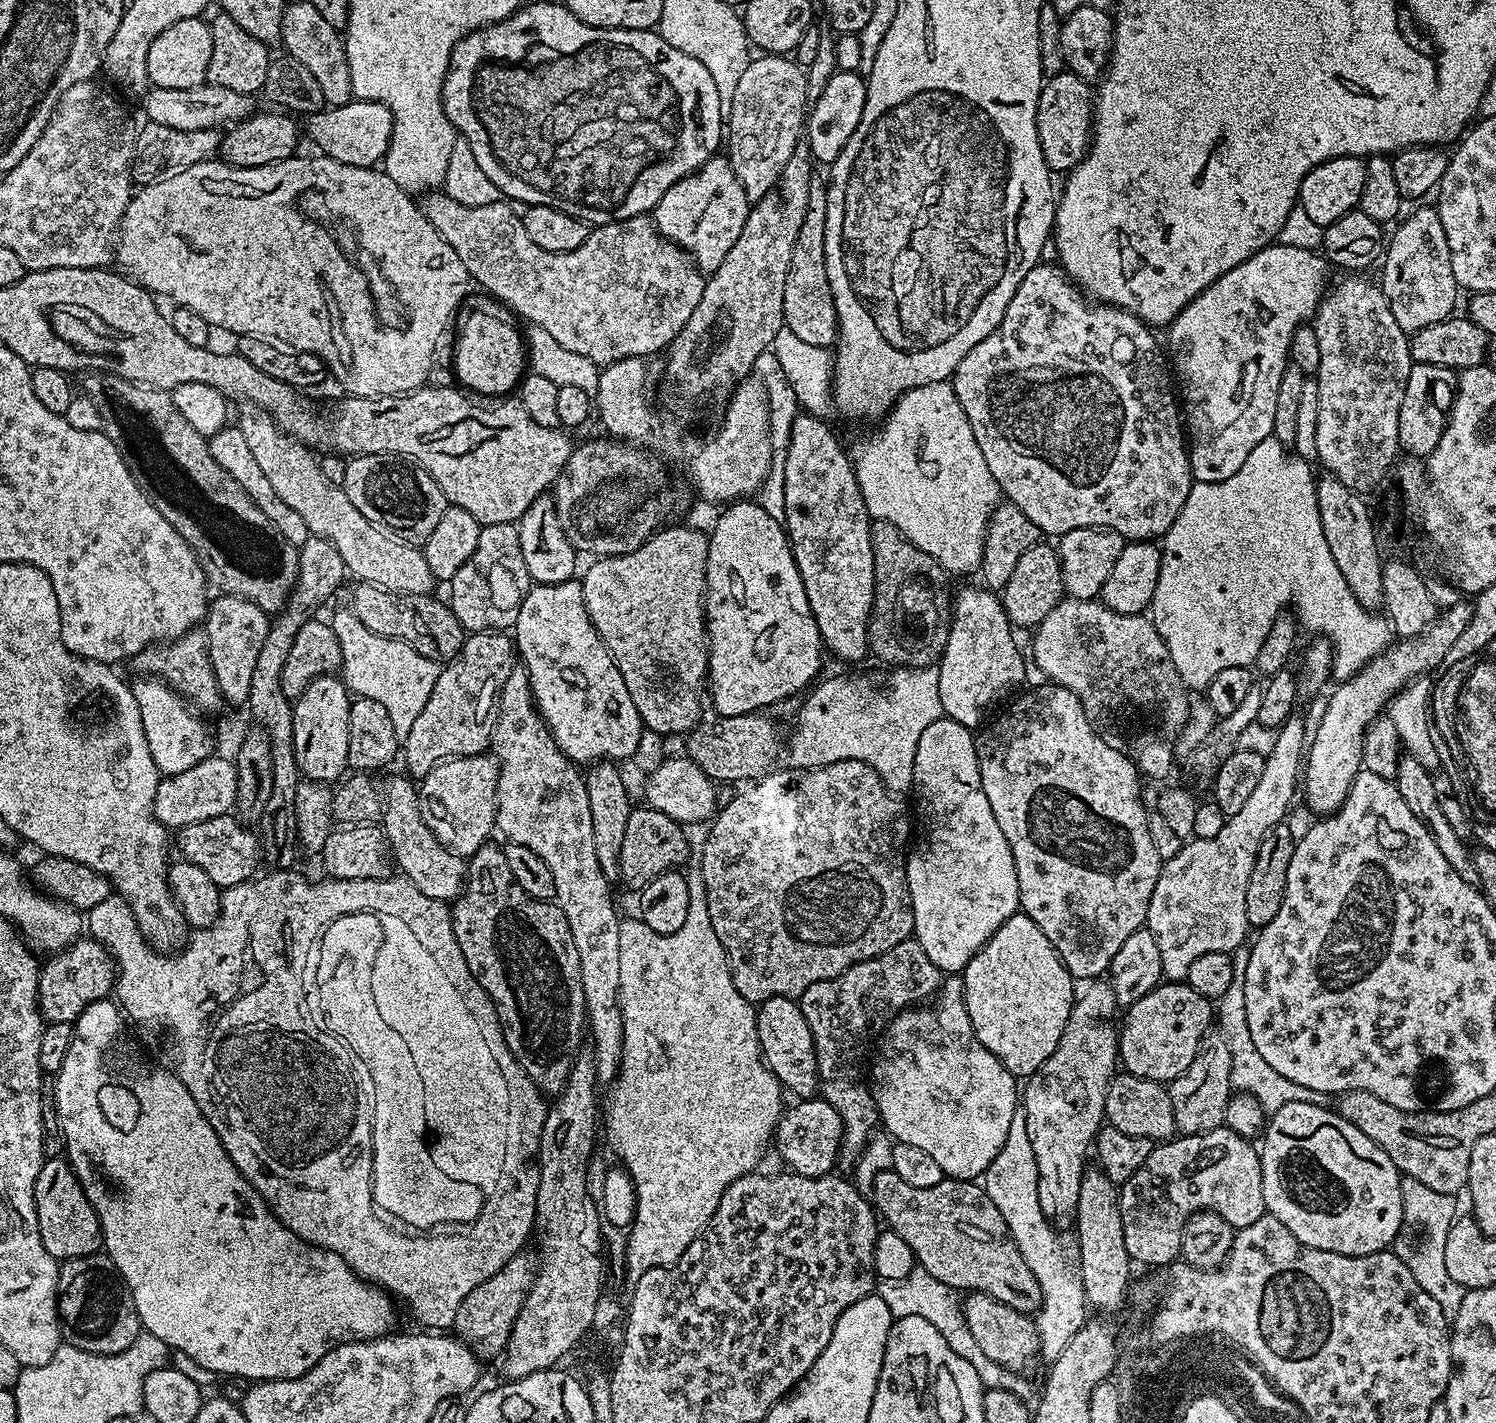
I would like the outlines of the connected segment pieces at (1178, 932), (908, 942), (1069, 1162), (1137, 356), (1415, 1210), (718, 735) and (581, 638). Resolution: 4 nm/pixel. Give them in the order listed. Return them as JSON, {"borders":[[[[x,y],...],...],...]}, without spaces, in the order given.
{"borders":[[[[1293,716],[1276,732],[1274,750],[1270,750],[1270,754],[1264,758],[1262,779],[1249,800],[1242,805],[1242,810],[1225,819],[1221,832],[1215,838],[1193,838],[1180,847],[1174,858],[1161,863],[1158,886],[1154,886],[1154,894],[1150,894],[1146,927],[1150,934],[1154,934],[1154,942],[1158,942],[1165,981],[1187,981],[1194,958],[1202,958],[1202,954],[1233,953],[1245,943],[1244,935],[1250,932],[1246,918],[1246,885],[1250,883],[1250,870],[1254,870],[1254,858],[1258,858],[1258,846],[1262,846],[1262,838],[1266,838],[1269,830],[1285,819],[1292,798],[1295,794],[1297,796],[1305,760],[1306,724],[1303,719]]],[[[909,938],[898,942],[898,946],[890,946],[890,950],[886,950],[874,958],[850,966],[834,978],[814,982],[814,986],[810,986],[798,998],[802,1014],[810,1026],[810,1034],[814,1038],[814,1050],[820,1075],[819,1095],[826,1102],[830,1102],[830,1106],[834,1106],[834,1110],[838,1110],[838,1114],[842,1118],[844,1129],[836,1159],[836,1168],[841,1173],[848,1174],[853,1171],[880,1124],[880,1115],[872,1097],[872,1090],[869,1081],[865,1079],[866,1060],[864,1064],[864,1055],[867,1054],[868,1047],[870,1047],[870,1052],[874,1041],[898,1013],[905,1012],[907,1008],[913,1006],[923,1005],[929,998],[935,997],[941,984],[940,968],[934,966],[934,962],[930,962],[930,958],[926,958],[926,950],[922,950],[919,942],[914,938]]],[[[1104,978],[1091,981],[1085,988],[1088,989],[1081,996],[1079,993],[1075,997],[1072,1013],[1066,1022],[1066,1030],[1062,1034],[1054,1054],[1050,1054],[1050,1058],[1046,1062],[1042,1062],[1042,1066],[1035,1074],[1027,1077],[1022,1084],[1022,1110],[1026,1114],[1026,1131],[1030,1134],[1030,1146],[1034,1149],[1034,1158],[1038,1162],[1038,1206],[1042,1206],[1042,1212],[1046,1214],[1046,1218],[1056,1226],[1061,1226],[1060,1224],[1071,1225],[1075,1221],[1076,1207],[1078,1206],[1078,1186],[1082,1186],[1082,1178],[1086,1171],[1086,1163],[1084,1164],[1084,1162],[1088,1156],[1090,1158],[1090,1149],[1093,1147],[1096,1133],[1100,1131],[1105,1123],[1104,1107],[1106,1106],[1107,1088],[1112,1082],[1112,1077],[1118,1072],[1118,1028],[1115,1023],[1112,1025],[1112,1015],[1118,1011],[1114,990],[1108,985],[1107,979]]],[[[1035,264],[1030,274],[1022,278],[1018,290],[1014,290],[1014,298],[1010,298],[1010,306],[1006,306],[1002,322],[986,338],[982,338],[982,342],[978,342],[978,346],[974,346],[974,350],[962,358],[962,362],[958,362],[956,373],[950,381],[952,389],[954,394],[958,394],[958,402],[962,402],[962,410],[966,410],[966,418],[970,418],[970,430],[974,430],[974,438],[978,438],[982,458],[986,458],[986,466],[990,466],[990,474],[994,474],[994,482],[998,482],[1003,499],[1018,506],[1018,510],[1022,510],[1022,514],[1026,514],[1026,518],[1030,518],[1030,522],[1034,522],[1034,526],[1038,526],[1045,537],[1059,538],[1079,528],[1109,528],[1112,532],[1122,534],[1128,542],[1159,541],[1170,530],[1170,526],[1174,526],[1174,518],[1182,514],[1182,506],[1186,506],[1186,494],[1190,494],[1194,483],[1188,461],[1182,408],[1174,391],[1174,380],[1161,341],[1160,344],[1156,341],[1152,333],[1155,331],[1149,325],[1126,309],[1086,298],[1063,268],[1052,264]]],[[[1401,1175],[1400,1189],[1402,1190],[1402,1206],[1404,1207],[1404,1224],[1420,1231],[1420,1241],[1416,1249],[1399,1249],[1398,1254],[1408,1263],[1408,1269],[1418,1278],[1418,1286],[1442,1306],[1442,1314],[1449,1322],[1456,1319],[1462,1306],[1465,1289],[1456,1284],[1450,1274],[1446,1274],[1446,1234],[1450,1234],[1450,1226],[1458,1219],[1456,1200],[1446,1194],[1438,1194],[1438,1190],[1430,1190],[1430,1186],[1422,1186],[1414,1178]]],[[[708,710],[701,715],[700,723],[687,733],[688,749],[686,755],[688,759],[693,760],[700,769],[714,782],[725,780],[728,784],[736,784],[739,780],[748,780],[744,782],[755,782],[761,776],[767,776],[773,771],[775,762],[782,752],[782,736],[776,729],[776,724],[772,720],[767,720],[764,714],[749,714],[746,716],[722,716],[715,711]]],[[[573,578],[561,584],[533,583],[522,602],[522,606],[518,610],[518,618],[516,619],[516,627],[514,629],[514,648],[518,653],[519,659],[520,656],[524,659],[521,660],[522,667],[528,672],[532,696],[536,700],[536,709],[538,709],[540,716],[546,722],[554,742],[570,757],[573,764],[577,766],[591,766],[597,762],[621,762],[620,760],[626,759],[627,756],[628,759],[635,757],[638,750],[638,742],[646,729],[644,723],[640,720],[638,706],[634,706],[634,701],[630,699],[630,690],[626,690],[626,682],[622,682],[622,674],[618,670],[610,650],[602,642],[594,622],[590,622],[590,614],[584,605],[584,586],[579,579]]]]}

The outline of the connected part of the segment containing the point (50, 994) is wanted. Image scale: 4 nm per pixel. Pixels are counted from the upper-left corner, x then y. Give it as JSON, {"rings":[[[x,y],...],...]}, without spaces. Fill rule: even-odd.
{"rings":[[[91,938],[77,939],[64,951],[43,961],[38,982],[36,1002],[45,1021],[54,1024],[72,1024],[80,1011],[96,1000],[105,999],[114,988],[114,961],[108,949]]]}

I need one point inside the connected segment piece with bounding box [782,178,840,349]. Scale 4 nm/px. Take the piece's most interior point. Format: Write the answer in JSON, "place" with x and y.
{"place":[808,305]}

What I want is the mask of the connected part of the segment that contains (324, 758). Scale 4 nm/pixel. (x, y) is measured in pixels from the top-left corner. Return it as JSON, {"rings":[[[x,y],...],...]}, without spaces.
{"rings":[[[335,675],[320,676],[313,684],[306,686],[306,690],[294,702],[296,761],[305,780],[336,782],[345,775],[348,715],[352,700],[344,700],[344,696],[346,689]]]}

